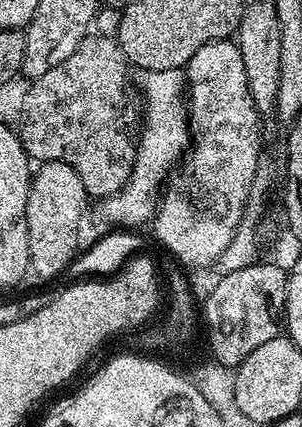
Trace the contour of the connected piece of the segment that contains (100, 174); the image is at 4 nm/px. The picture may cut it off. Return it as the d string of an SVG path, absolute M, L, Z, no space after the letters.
M95 34L86 36L79 48L63 60L63 64L55 64L51 72L28 83L19 135L23 148L34 163L62 162L75 168L83 180L86 195L90 199L104 200L118 194L133 171L139 137L139 102L133 99L133 90L129 87L131 68L123 64L123 55L118 53L121 45L116 37L104 38L101 34Z

